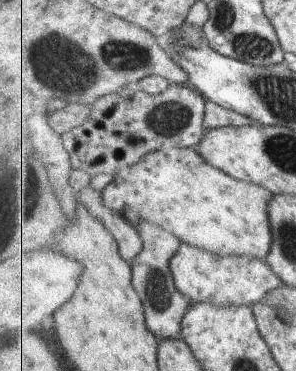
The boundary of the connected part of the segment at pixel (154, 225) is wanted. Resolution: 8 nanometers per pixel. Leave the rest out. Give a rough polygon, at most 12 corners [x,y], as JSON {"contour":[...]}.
{"contour":[[154,221],[131,265],[147,325],[160,341],[183,338],[193,301],[170,261],[178,235]]}

